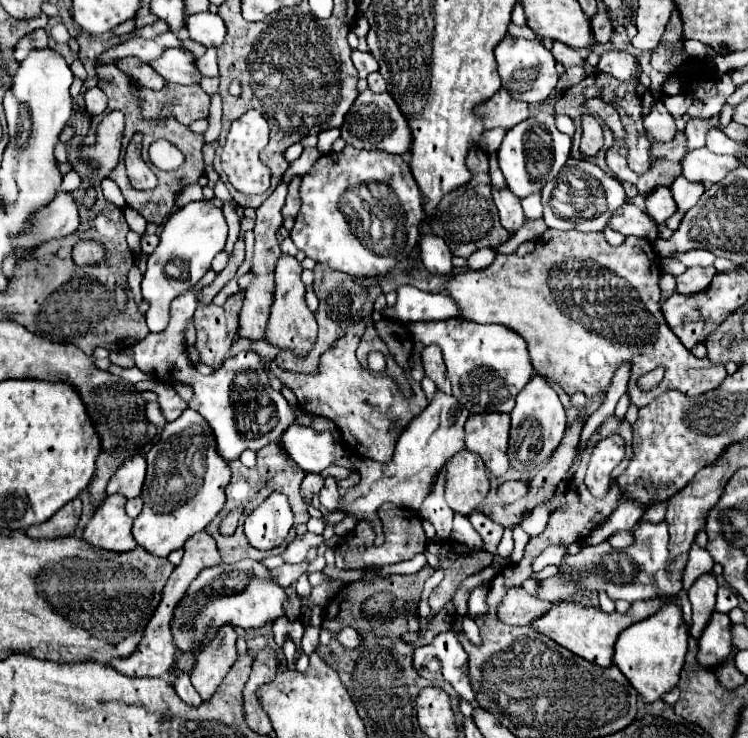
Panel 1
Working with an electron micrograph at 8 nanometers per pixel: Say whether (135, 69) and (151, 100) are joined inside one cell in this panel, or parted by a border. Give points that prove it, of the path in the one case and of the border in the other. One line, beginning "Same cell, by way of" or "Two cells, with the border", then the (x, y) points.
Two cells, with the border (135, 84), (152, 91), (162, 90), (167, 84)

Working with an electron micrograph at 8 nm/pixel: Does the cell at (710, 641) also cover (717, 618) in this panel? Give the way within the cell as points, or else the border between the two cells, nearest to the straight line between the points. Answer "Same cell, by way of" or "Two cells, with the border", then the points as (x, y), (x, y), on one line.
Same cell, by way of (716, 630)

